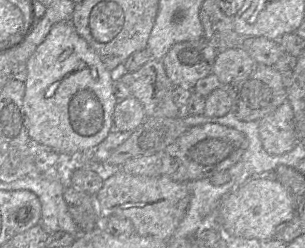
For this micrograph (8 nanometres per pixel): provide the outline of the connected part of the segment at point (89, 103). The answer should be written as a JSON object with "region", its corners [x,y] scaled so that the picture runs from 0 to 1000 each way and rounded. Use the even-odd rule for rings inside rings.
{"region":[[[233,85],[177,97],[82,258],[89,310],[75,427],[108,573],[190,621],[295,613],[370,524],[370,448],[387,403],[370,375],[361,286],[338,262],[328,222],[252,133]]]}

